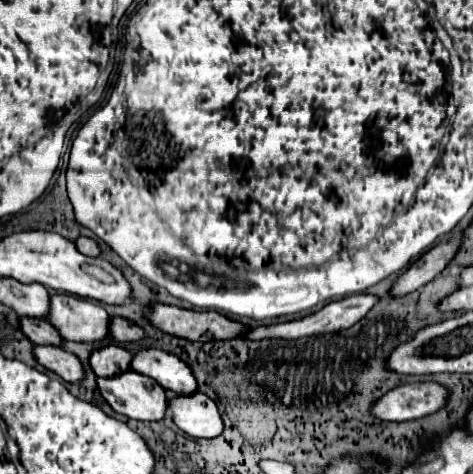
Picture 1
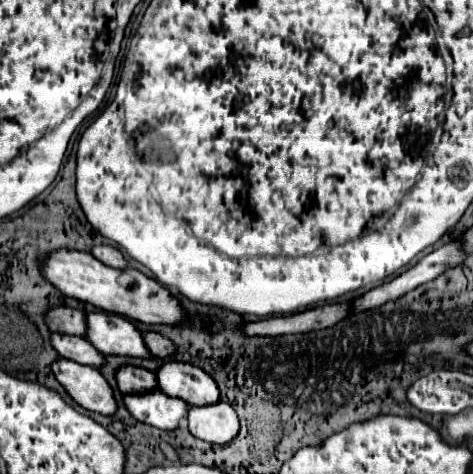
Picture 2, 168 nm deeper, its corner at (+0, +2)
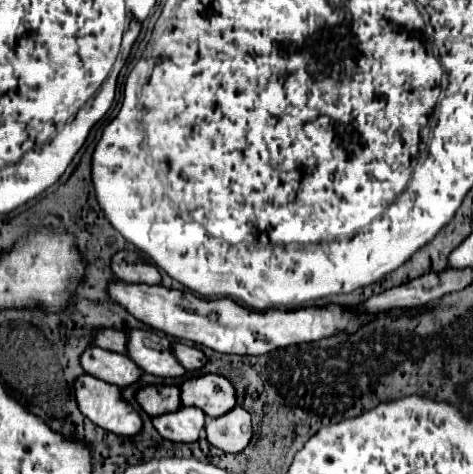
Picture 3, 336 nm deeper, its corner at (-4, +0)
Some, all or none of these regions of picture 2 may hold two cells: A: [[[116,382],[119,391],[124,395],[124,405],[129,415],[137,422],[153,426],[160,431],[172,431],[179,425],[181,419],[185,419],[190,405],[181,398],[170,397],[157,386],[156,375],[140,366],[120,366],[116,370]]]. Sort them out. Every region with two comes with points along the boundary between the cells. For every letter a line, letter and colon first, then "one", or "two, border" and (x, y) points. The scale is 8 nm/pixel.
A: two, border (158, 389), (155, 388), (124, 395)

